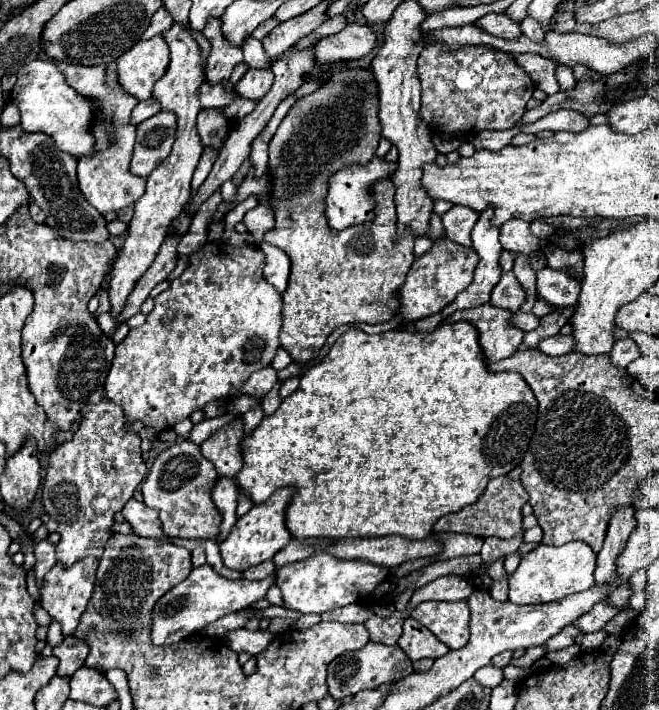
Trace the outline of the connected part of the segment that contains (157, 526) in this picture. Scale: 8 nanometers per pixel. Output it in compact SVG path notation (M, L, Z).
M129 499L129 503L123 507L123 515L127 523L131 525L133 533L145 539L157 539L169 543L169 535L163 533L161 521L159 521L159 511L147 507L145 503L139 503L135 499Z

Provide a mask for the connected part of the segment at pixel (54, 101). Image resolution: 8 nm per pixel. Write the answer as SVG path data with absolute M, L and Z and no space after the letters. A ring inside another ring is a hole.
M35 59L21 67L17 71L17 83L13 87L11 101L19 107L21 125L25 131L41 131L51 135L55 145L73 157L93 153L93 135L89 135L89 127L97 103L93 99L83 99L83 95L77 95L77 91L65 83L65 77L53 61Z

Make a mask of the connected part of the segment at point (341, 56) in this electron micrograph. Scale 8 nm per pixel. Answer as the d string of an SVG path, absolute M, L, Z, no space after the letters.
M349 23L339 33L319 39L313 47L317 65L333 65L341 61L353 61L367 55L375 47L375 33L370 25Z

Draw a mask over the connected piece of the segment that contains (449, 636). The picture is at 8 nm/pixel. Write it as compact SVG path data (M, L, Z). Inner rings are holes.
M423 601L419 605L419 613L413 613L423 627L427 627L441 643L449 649L463 649L469 641L469 605L465 601Z

